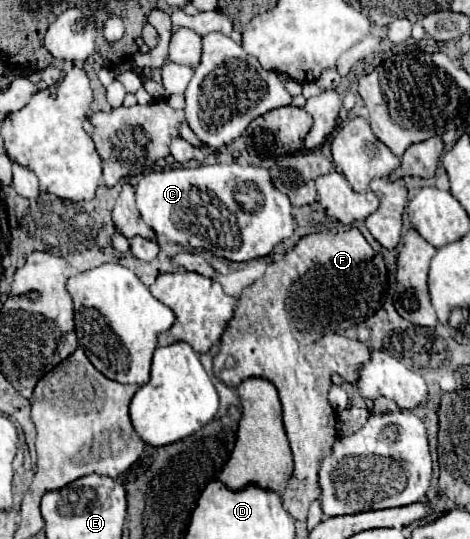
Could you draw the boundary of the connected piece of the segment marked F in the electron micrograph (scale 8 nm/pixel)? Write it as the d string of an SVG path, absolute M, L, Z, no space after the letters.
M354 226L342 232L318 232L302 236L298 244L292 250L288 250L280 262L272 262L262 278L258 278L252 286L246 286L242 290L234 316L230 318L220 338L220 350L214 356L214 376L220 378L226 386L238 386L246 378L260 376L270 380L278 388L284 410L284 428L294 454L294 472L280 498L290 516L300 522L306 522L308 506L316 498L320 498L318 466L322 458L330 454L332 444L338 438L336 412L328 404L330 376L346 376L346 382L352 384L356 378L356 366L370 358L366 344L342 346L324 342L320 344L318 340L324 334L332 334L362 322L380 308L380 296L384 290L384 282L378 268L378 264L382 264L380 258L382 256L366 242L366 238Z

